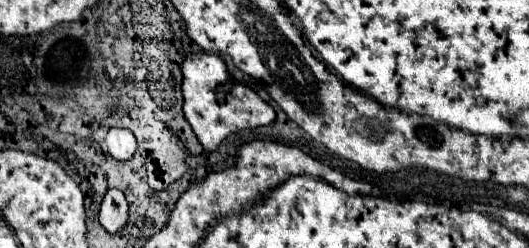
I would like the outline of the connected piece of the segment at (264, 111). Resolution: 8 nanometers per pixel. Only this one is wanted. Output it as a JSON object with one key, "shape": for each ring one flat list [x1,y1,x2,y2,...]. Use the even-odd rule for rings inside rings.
{"shape":[[195,54,183,62,183,112,205,152,215,152,219,144,233,132,269,126,275,122,275,110,263,102,251,88,243,84,229,84,227,68,217,54]]}

